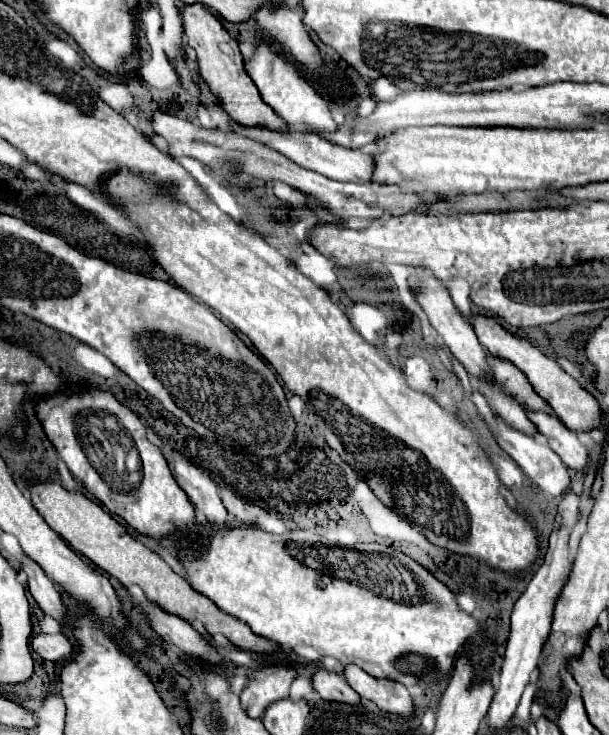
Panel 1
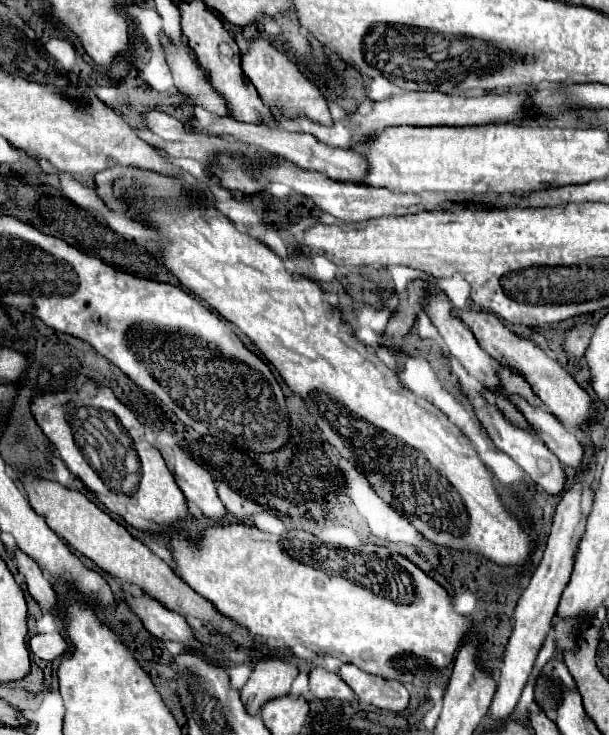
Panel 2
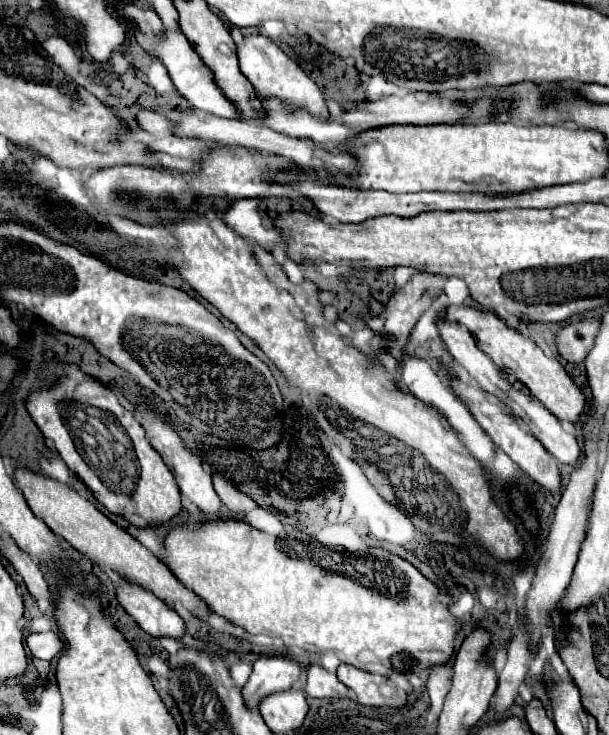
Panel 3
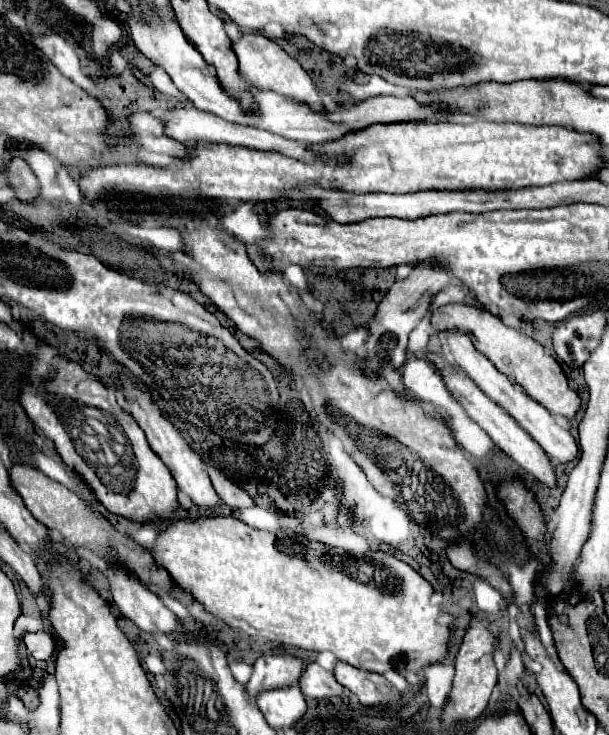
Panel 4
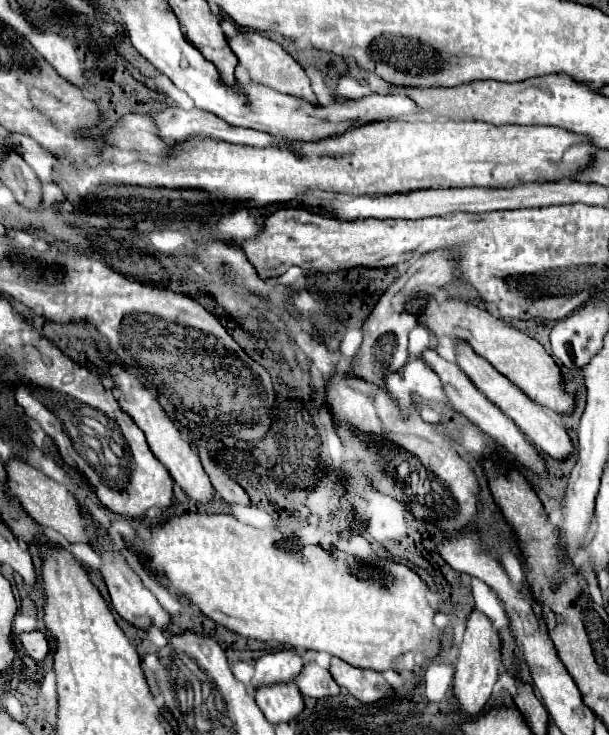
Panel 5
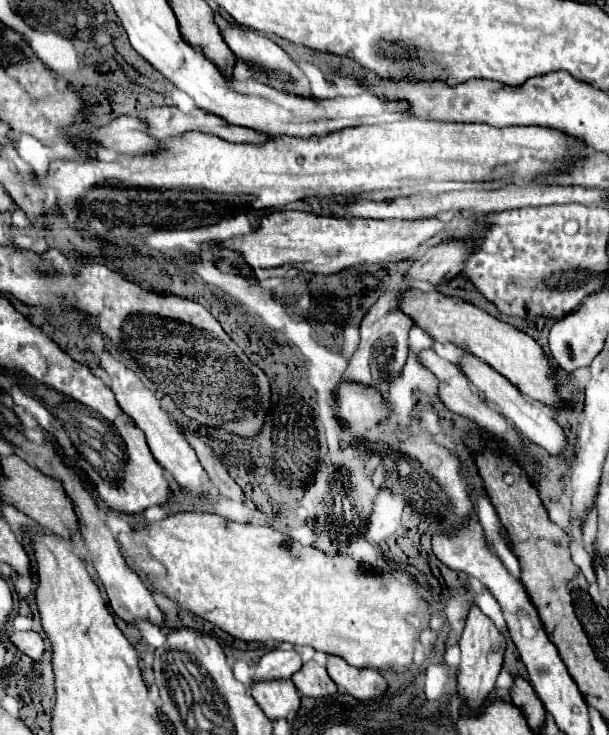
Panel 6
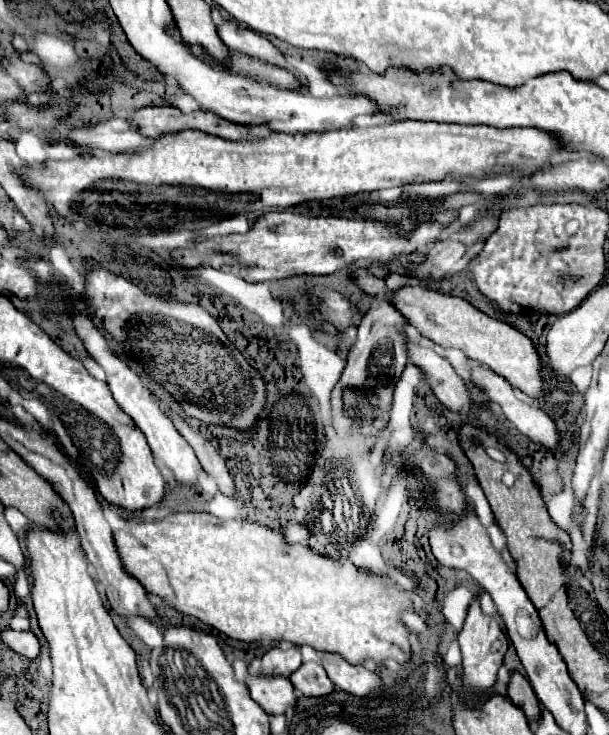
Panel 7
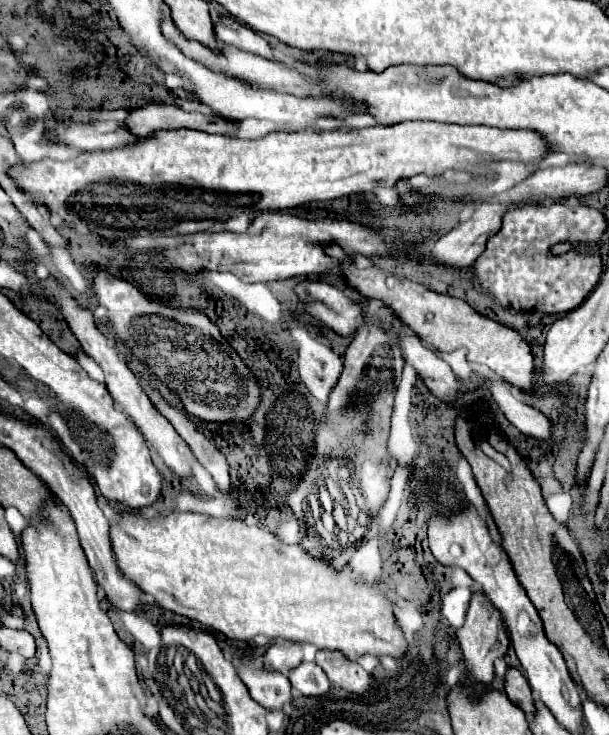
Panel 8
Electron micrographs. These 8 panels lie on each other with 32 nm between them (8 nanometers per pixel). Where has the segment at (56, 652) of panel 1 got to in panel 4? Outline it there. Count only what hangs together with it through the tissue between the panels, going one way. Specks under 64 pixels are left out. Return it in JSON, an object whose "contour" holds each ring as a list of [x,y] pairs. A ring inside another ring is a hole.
{"contour":[[[32,632],[32,634],[24,634],[22,642],[28,650],[28,654],[36,660],[48,660],[54,650],[56,650],[56,640],[50,632]]]}

